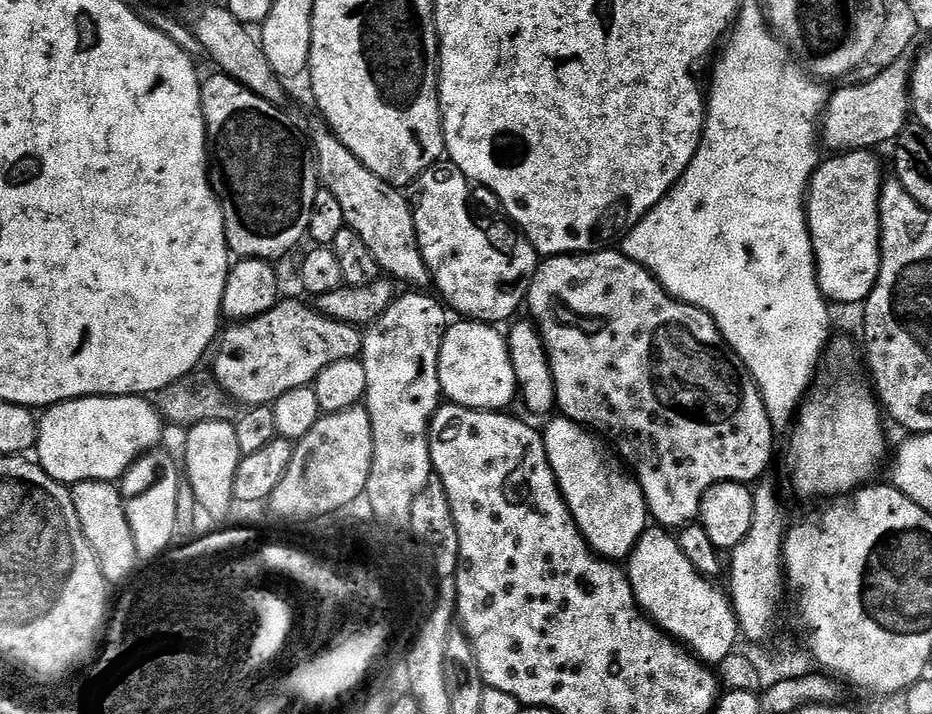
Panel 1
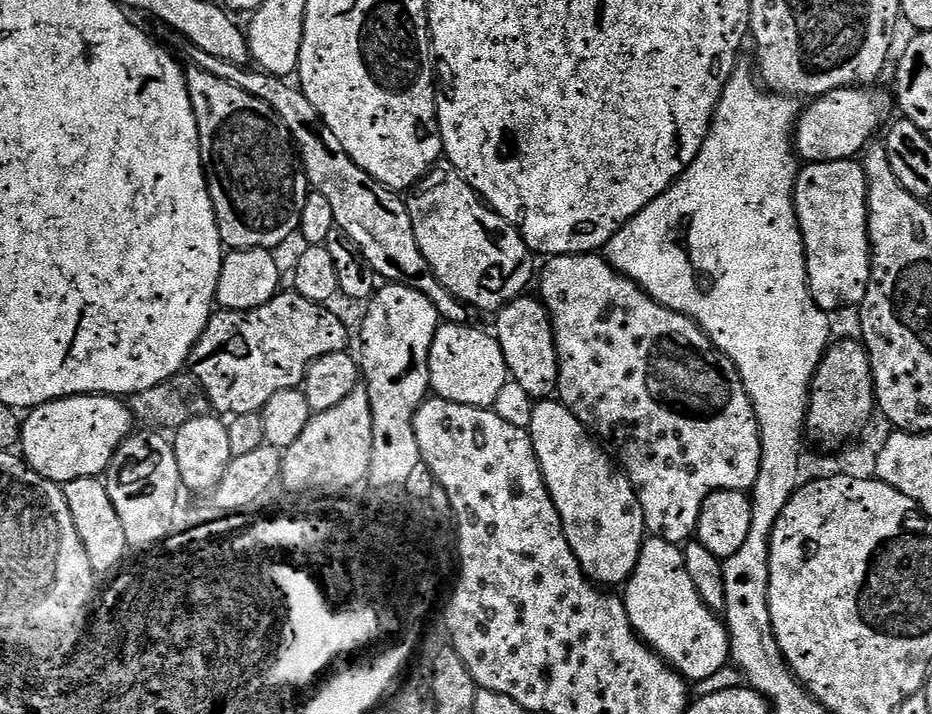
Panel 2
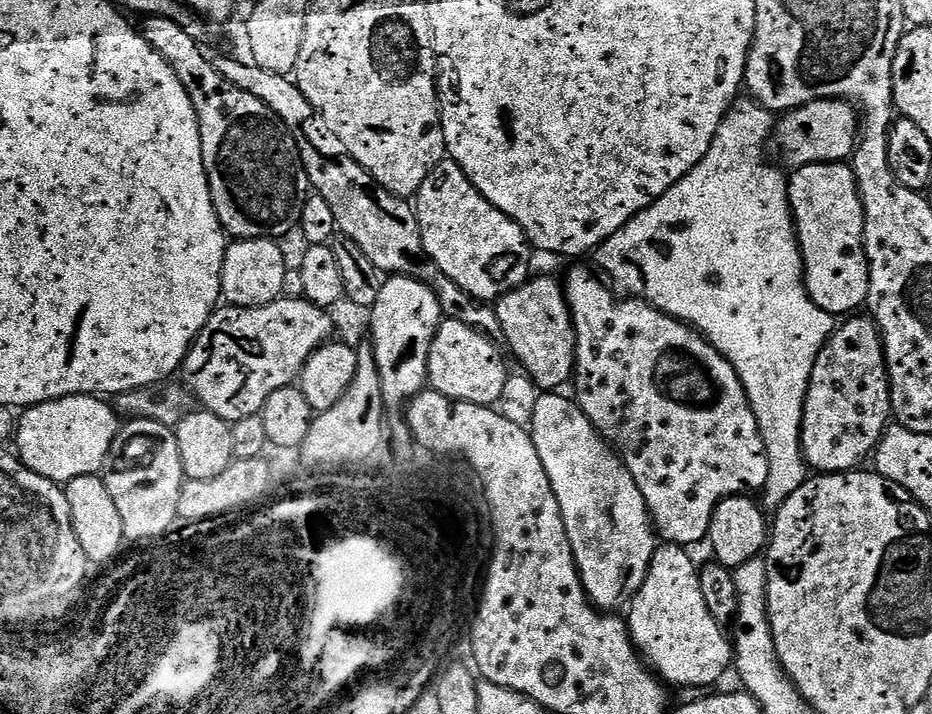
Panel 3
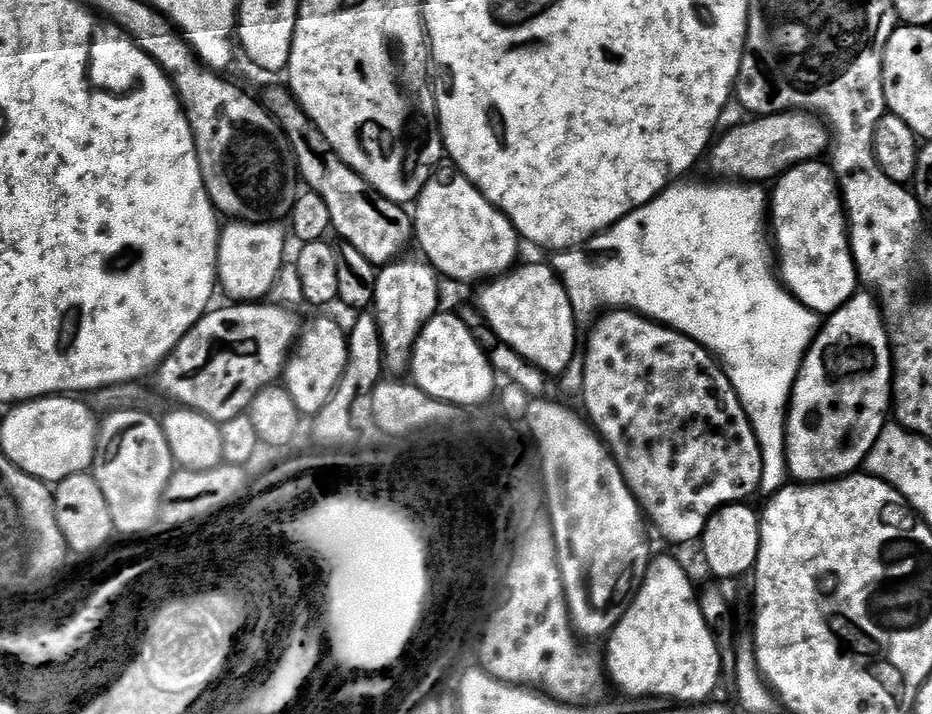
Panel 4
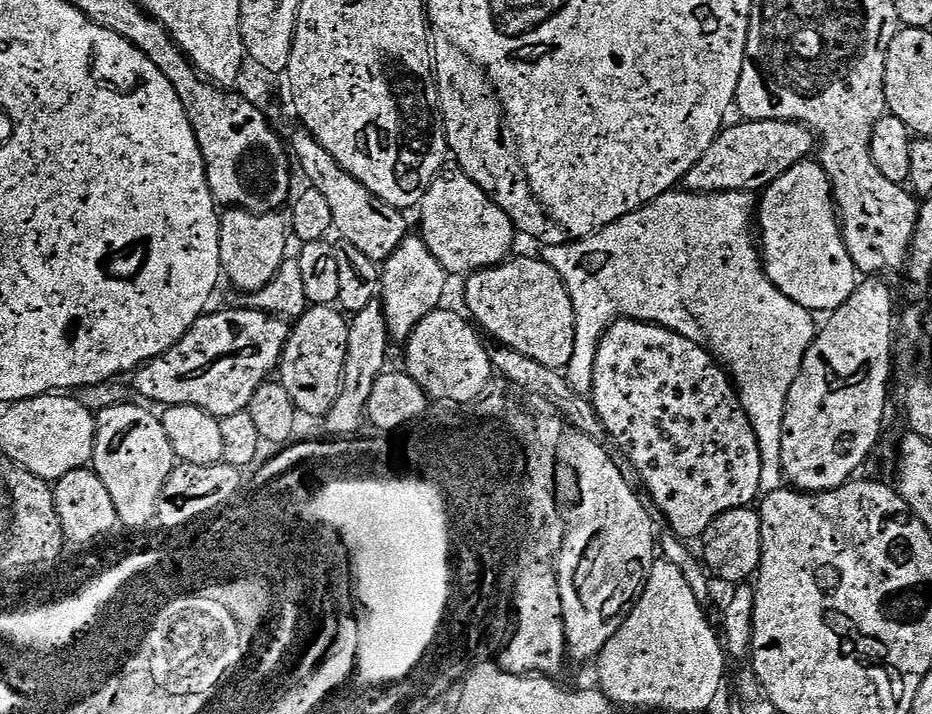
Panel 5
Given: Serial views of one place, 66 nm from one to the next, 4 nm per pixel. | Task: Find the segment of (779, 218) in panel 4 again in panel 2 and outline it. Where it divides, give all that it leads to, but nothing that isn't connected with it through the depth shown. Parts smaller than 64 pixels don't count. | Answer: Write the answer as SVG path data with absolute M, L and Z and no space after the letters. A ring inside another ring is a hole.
M859 159L822 161L805 163L796 178L796 217L800 223L800 233L804 239L804 253L808 259L808 288L812 291L814 302L823 312L835 314L839 308L855 309L863 302L868 293L868 283L872 280L872 245L868 239L868 176Z

